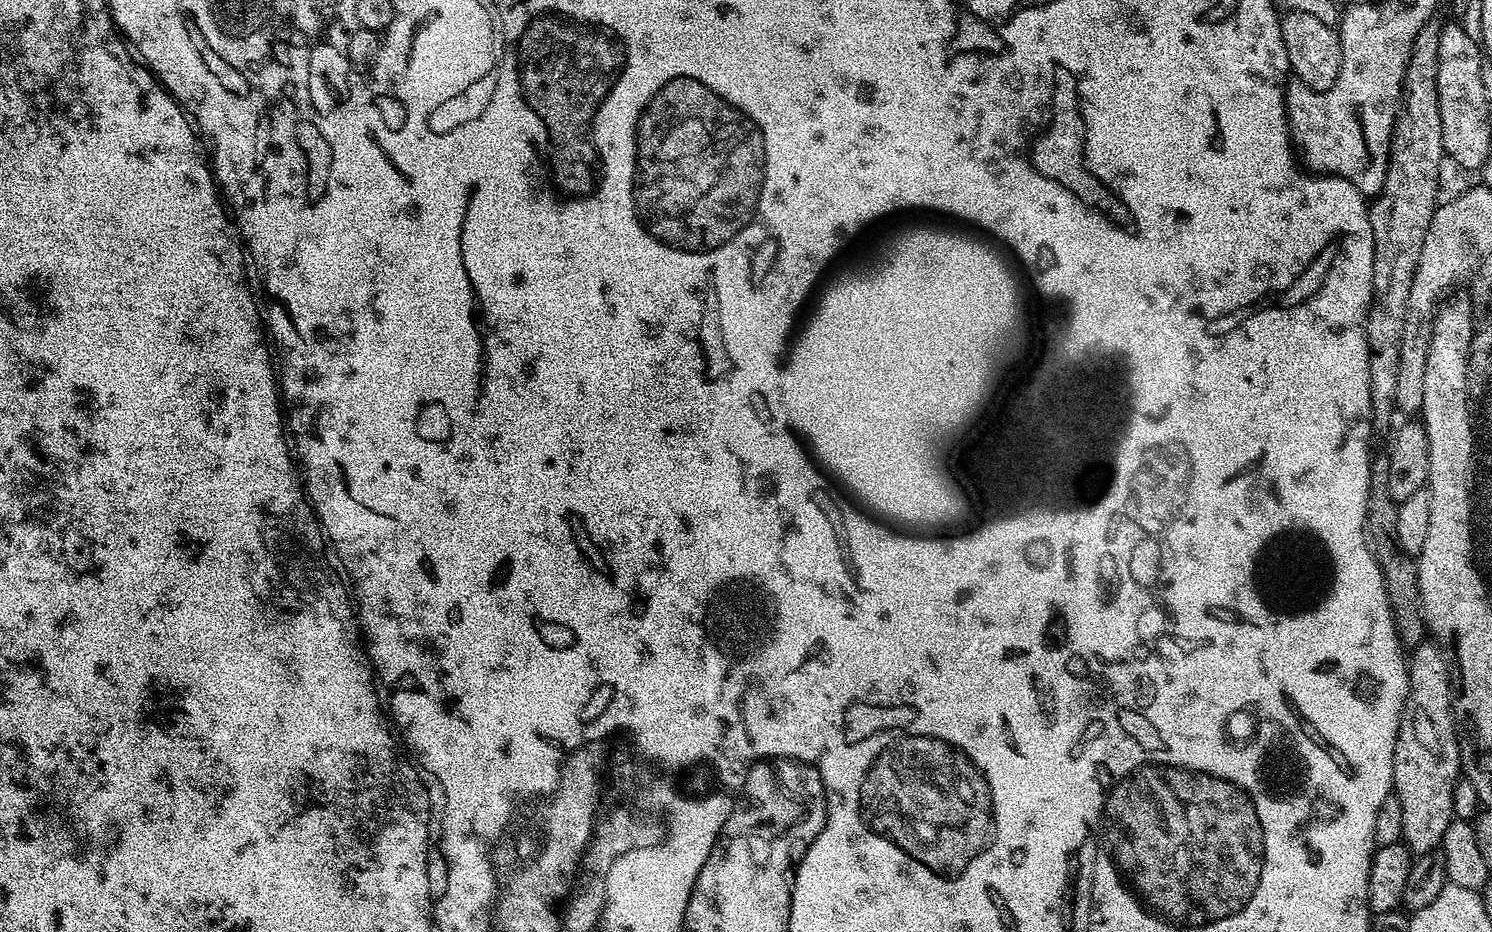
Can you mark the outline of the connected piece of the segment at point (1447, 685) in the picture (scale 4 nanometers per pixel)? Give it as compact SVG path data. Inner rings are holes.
M1425 642L1411 649L1410 655L1407 657L1408 662L1408 697L1404 703L1402 710L1402 718L1398 726L1398 738L1394 746L1394 774L1392 775L1392 791L1398 798L1398 802L1402 802L1402 842L1414 854L1421 852L1435 852L1444 843L1444 835L1446 834L1446 826L1450 826L1453 817L1452 807L1454 806L1454 790L1457 780L1462 776L1462 743L1456 737L1456 720L1452 717L1452 684L1454 688L1454 676L1448 673L1448 660L1444 657L1444 652L1440 648L1441 645L1436 642Z

